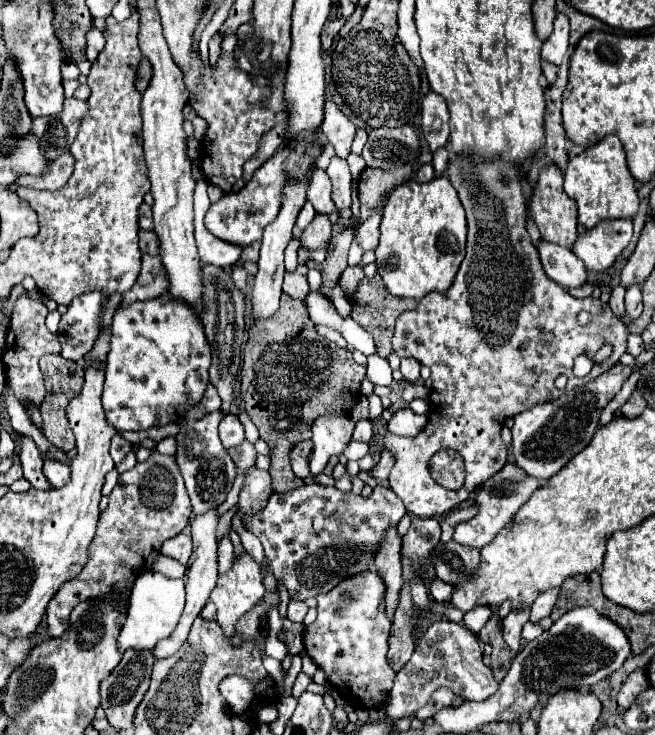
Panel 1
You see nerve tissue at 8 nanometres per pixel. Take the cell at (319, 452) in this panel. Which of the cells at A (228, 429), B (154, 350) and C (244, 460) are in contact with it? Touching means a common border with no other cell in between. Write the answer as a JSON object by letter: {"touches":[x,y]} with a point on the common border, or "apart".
{"A":"apart","B":"apart","C":"apart"}

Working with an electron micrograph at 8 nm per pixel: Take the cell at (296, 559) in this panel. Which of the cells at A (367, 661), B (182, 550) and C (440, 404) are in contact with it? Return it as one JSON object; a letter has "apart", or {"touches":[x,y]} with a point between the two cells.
{"A":{"touches":[342,580]},"B":"apart","C":{"touches":[400,499]}}

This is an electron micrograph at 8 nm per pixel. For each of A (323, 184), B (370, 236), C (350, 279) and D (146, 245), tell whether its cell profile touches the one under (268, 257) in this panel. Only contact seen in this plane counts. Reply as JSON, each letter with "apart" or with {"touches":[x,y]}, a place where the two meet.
{"A":{"touches":[306,191]},"B":"apart","C":"apart","D":"apart"}

